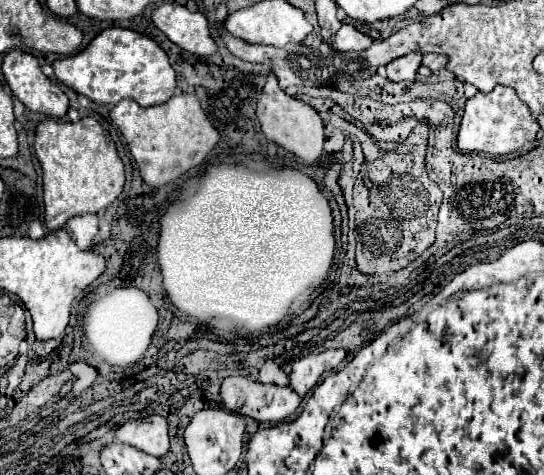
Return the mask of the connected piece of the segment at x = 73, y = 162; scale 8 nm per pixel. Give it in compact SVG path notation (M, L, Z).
M81 118L79 122L43 120L35 134L35 154L43 168L43 200L45 226L59 230L65 222L79 214L99 214L123 192L125 166L117 154L109 132L95 118Z

